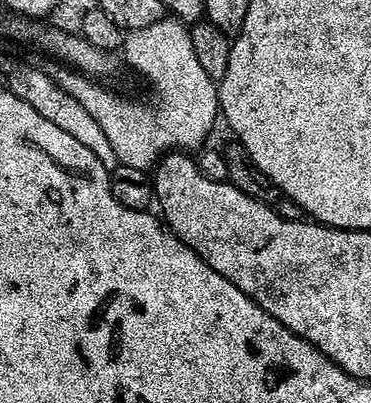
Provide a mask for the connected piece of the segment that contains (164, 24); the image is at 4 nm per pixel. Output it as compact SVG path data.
M165 18L154 22L154 26L142 26L142 30L125 35L122 56L127 67L144 76L145 82L152 87L156 97L149 104L144 100L119 96L108 89L111 87L63 66L55 69L54 79L98 122L119 163L148 170L169 152L199 149L205 143L203 140L211 134L216 120L218 124L220 94L217 81L212 80L198 63L194 42L190 42L189 25L181 24L175 18Z

